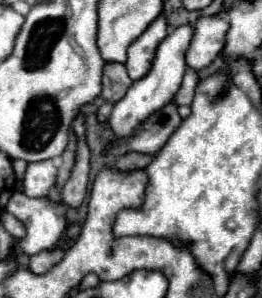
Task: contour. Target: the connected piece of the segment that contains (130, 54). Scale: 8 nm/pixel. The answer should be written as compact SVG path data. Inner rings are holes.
M159 16L127 50L127 72L131 76L131 80L139 80L143 78L155 58L155 50L159 46L159 42L167 36L169 32L169 24L167 24L167 16Z

